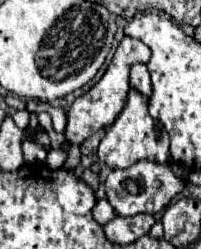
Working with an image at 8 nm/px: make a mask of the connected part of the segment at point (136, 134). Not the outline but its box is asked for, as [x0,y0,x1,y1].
[97,89,171,169]

